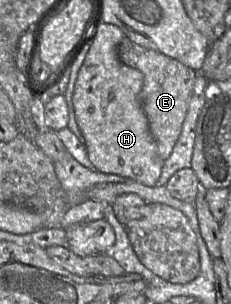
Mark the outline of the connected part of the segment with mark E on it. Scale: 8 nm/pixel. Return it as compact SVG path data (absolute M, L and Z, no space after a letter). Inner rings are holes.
M127 37L121 40L117 53L123 64L139 70L144 76L140 99L149 129L157 144L158 156L165 161L171 155L182 132L197 72L180 61L145 48Z

